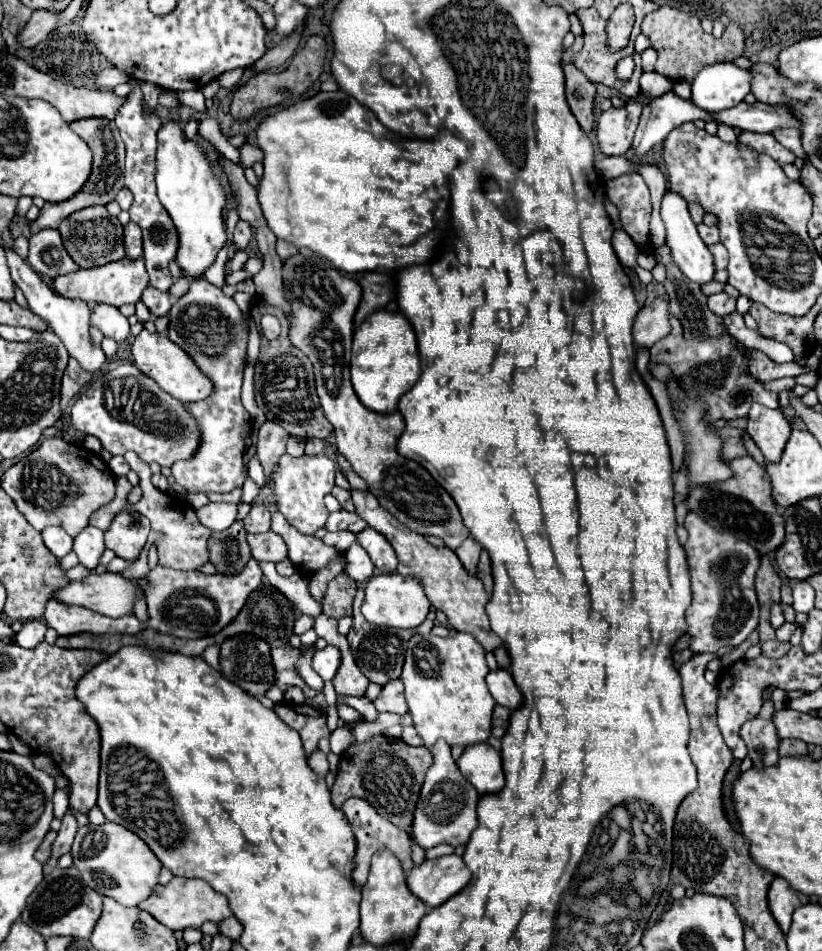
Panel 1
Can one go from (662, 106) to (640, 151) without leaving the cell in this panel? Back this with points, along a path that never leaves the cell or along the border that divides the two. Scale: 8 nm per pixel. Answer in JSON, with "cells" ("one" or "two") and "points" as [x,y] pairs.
{"cells":"one","points":[[660,125]]}

